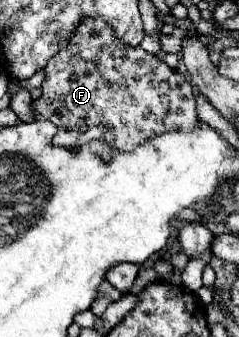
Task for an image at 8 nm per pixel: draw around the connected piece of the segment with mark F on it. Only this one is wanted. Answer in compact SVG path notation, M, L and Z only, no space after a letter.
M84 19L76 33L70 37L70 45L52 57L46 65L46 79L42 83L42 97L34 101L34 111L38 117L48 117L58 125L56 145L62 147L82 147L92 139L102 139L116 149L134 149L142 137L150 133L164 133L166 129L194 129L198 123L192 83L180 71L170 69L164 61L154 59L142 47L122 45L110 25L100 19Z

